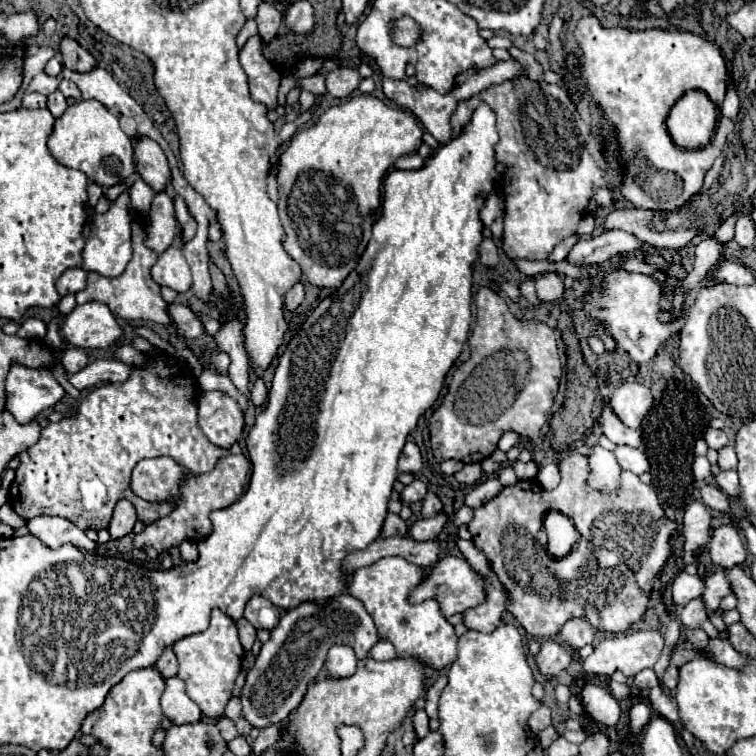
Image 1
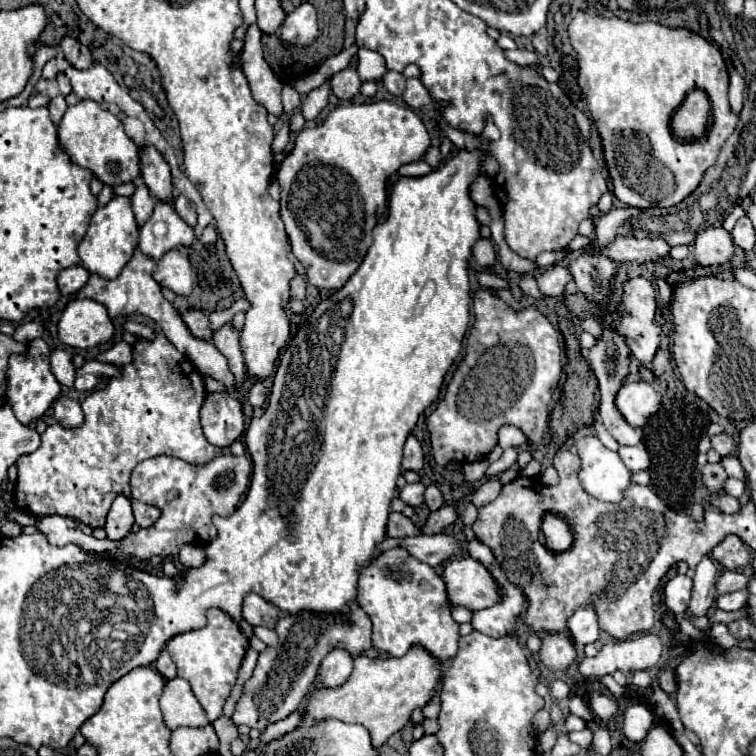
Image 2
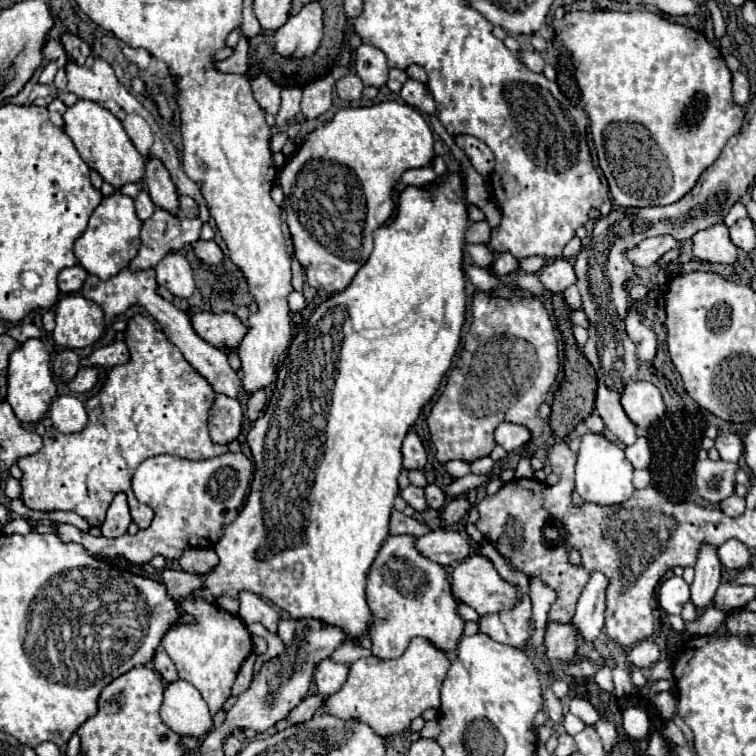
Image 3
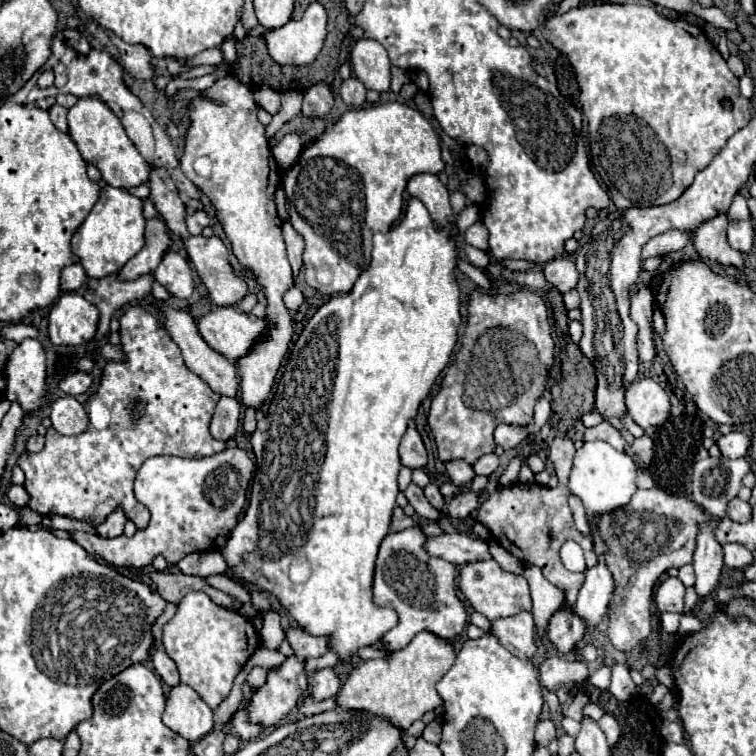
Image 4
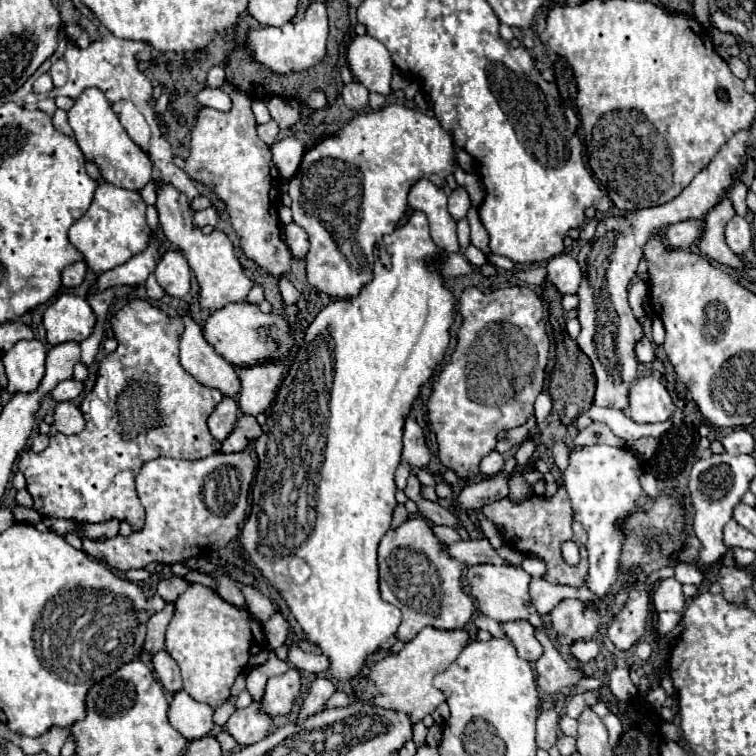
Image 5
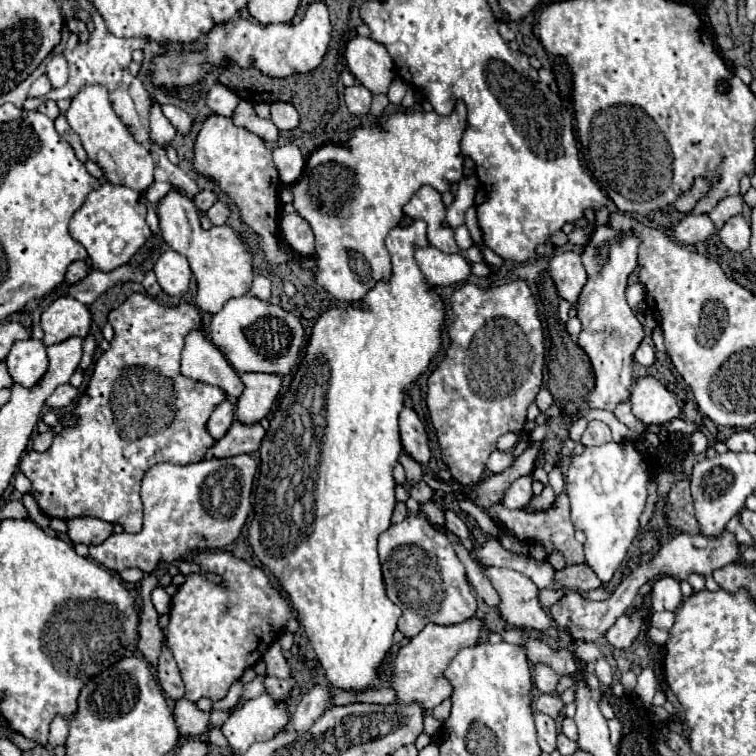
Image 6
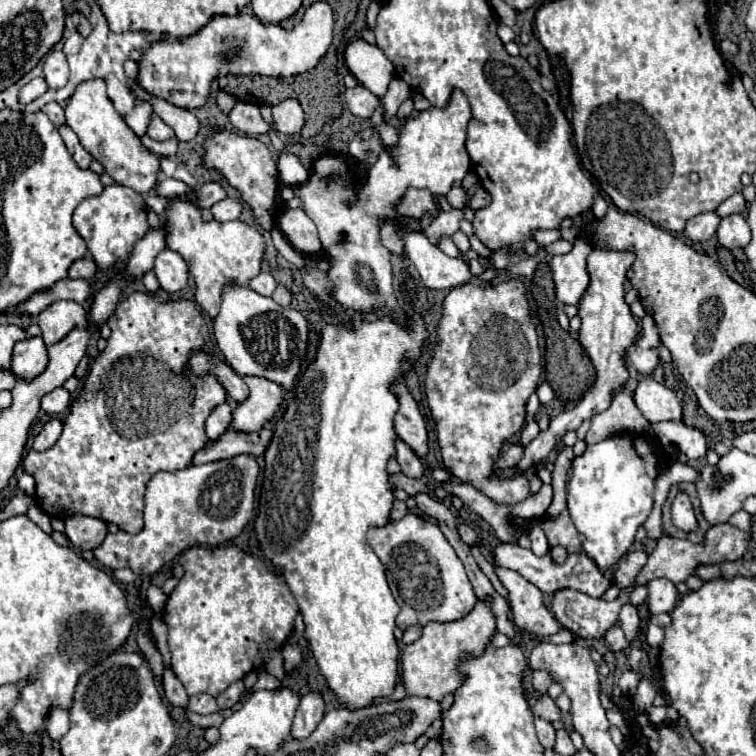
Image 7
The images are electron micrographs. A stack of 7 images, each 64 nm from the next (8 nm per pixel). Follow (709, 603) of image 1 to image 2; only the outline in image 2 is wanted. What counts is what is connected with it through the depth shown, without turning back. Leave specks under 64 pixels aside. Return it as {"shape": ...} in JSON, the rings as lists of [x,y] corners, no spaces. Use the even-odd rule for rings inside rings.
{"shape":[[[724,572],[720,574],[718,578],[718,594],[722,592],[734,592],[734,590],[742,590],[748,586],[748,582],[752,580],[754,576],[752,574],[746,574],[746,572]]]}

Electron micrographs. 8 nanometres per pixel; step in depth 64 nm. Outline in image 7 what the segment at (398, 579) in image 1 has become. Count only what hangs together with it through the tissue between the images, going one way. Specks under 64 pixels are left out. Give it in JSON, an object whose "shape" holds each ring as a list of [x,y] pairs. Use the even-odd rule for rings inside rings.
{"shape":[[[408,512],[402,520],[396,520],[396,522],[390,520],[380,528],[378,526],[370,526],[368,544],[376,552],[376,556],[382,560],[382,564],[386,566],[390,590],[392,590],[398,606],[400,606],[400,614],[396,616],[396,626],[400,630],[406,630],[410,626],[424,626],[426,622],[432,622],[432,620],[434,622],[460,620],[476,604],[478,598],[476,598],[476,594],[472,590],[472,584],[470,584],[470,580],[466,576],[464,564],[456,556],[454,548],[450,546],[450,542],[442,534],[442,530],[440,530],[436,520],[426,520],[422,516],[416,516],[416,514]]]}

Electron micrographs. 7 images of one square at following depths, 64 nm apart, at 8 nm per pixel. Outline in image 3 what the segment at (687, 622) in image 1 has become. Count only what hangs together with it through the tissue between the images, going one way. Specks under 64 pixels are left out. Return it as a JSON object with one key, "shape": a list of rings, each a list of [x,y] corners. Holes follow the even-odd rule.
{"shape":[[[702,544],[698,552],[698,560],[694,564],[696,576],[694,582],[690,584],[690,594],[692,602],[696,604],[698,610],[704,610],[706,606],[712,604],[712,598],[716,596],[716,590],[720,586],[720,574],[722,574],[722,564],[718,558],[718,548],[712,544]]]}

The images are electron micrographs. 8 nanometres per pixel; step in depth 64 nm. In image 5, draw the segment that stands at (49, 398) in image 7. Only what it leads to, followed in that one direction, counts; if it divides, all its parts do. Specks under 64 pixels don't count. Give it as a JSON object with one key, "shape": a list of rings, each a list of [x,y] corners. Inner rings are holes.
{"shape":[[[64,380],[60,382],[54,390],[52,390],[52,400],[56,402],[68,402],[68,400],[74,400],[80,392],[82,392],[84,384],[82,382],[76,382],[76,380]]]}

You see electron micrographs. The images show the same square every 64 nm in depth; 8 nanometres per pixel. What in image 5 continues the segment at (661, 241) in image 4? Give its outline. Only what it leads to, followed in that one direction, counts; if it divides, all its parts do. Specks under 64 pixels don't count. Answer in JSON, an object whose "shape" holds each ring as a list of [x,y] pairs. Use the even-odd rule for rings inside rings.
{"shape":[[[682,220],[670,226],[670,230],[666,230],[666,242],[672,248],[690,248],[698,238],[702,238],[706,230],[704,220]]]}

